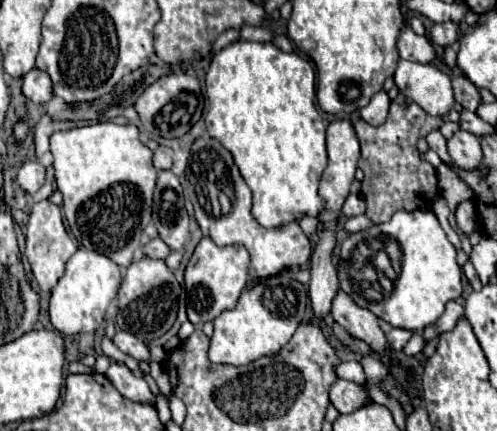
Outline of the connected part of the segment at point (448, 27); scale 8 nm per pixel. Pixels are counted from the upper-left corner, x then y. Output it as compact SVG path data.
M454 21L438 23L438 25L432 27L430 35L432 35L432 41L434 41L436 45L448 47L448 45L456 43L458 37L460 37L460 23L454 23Z

